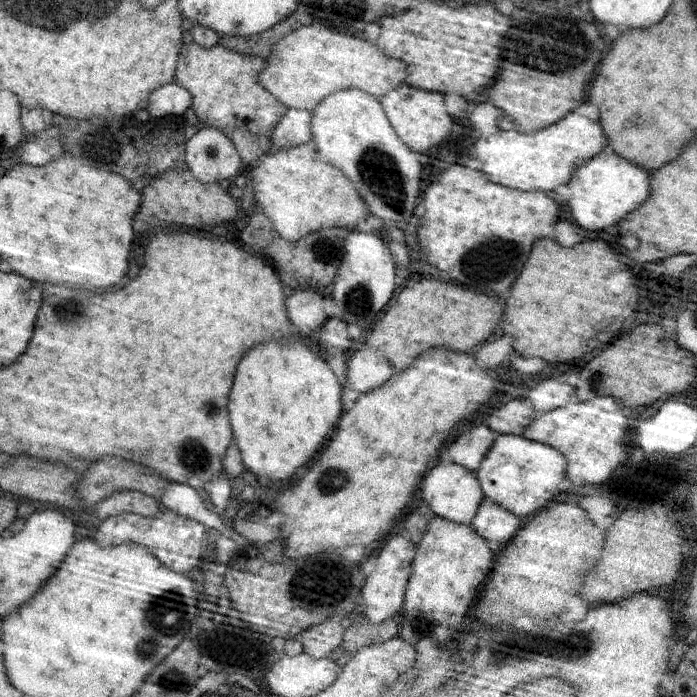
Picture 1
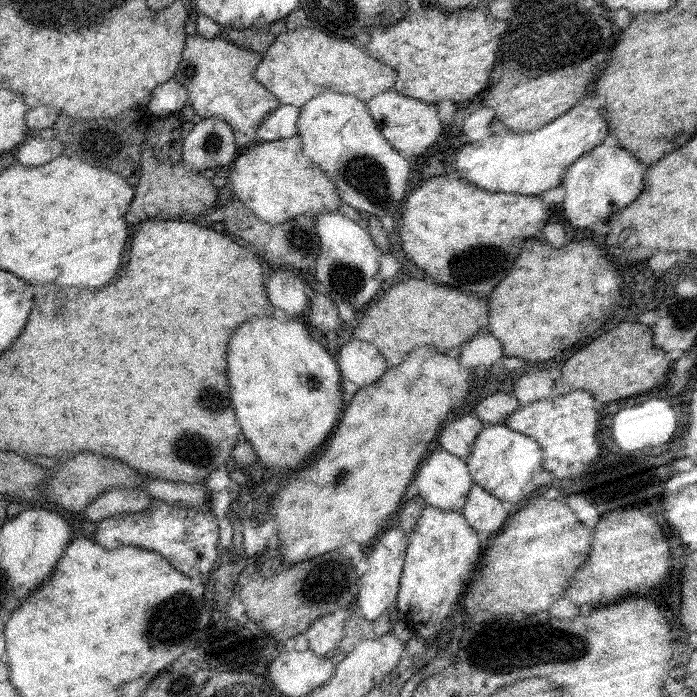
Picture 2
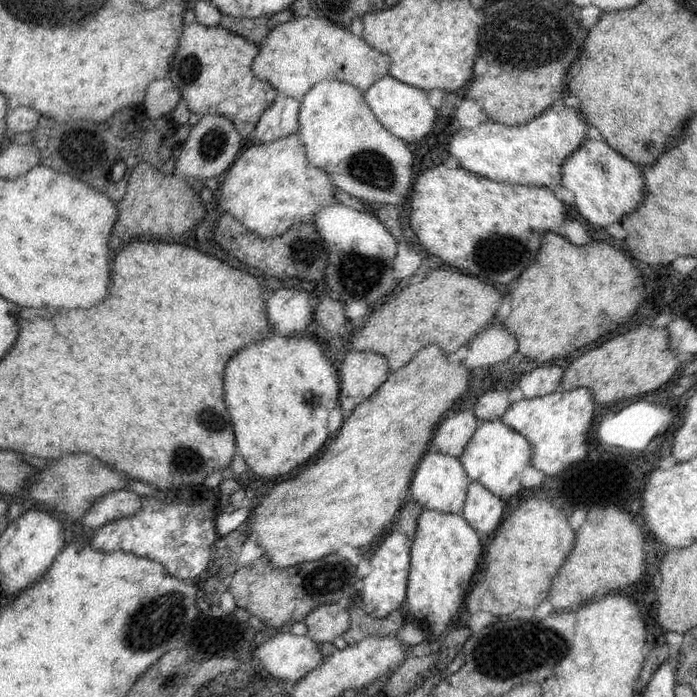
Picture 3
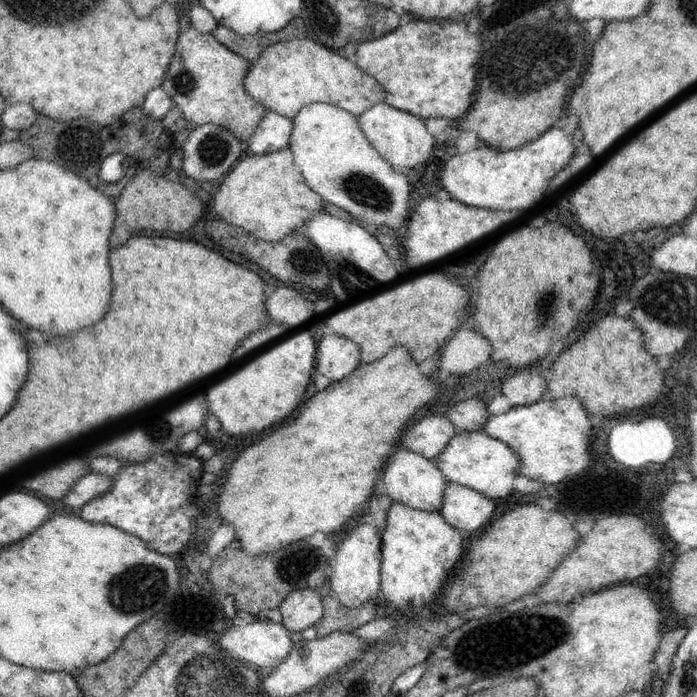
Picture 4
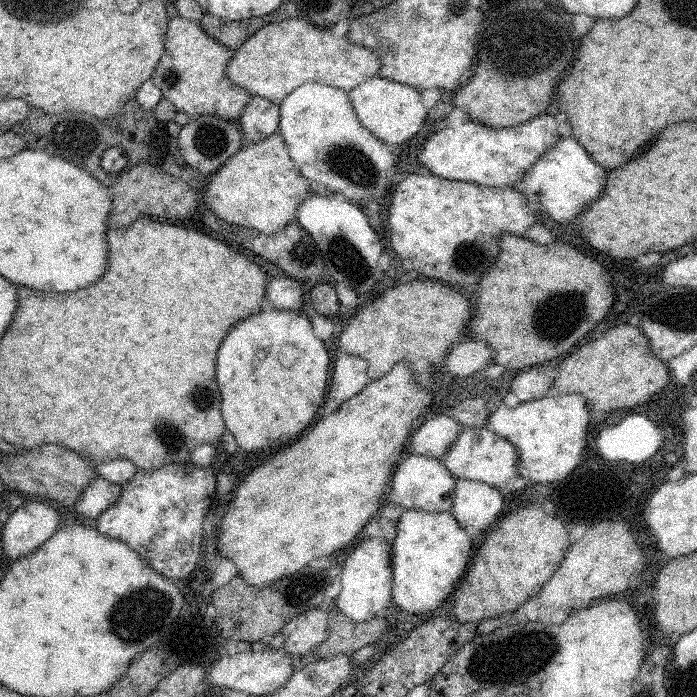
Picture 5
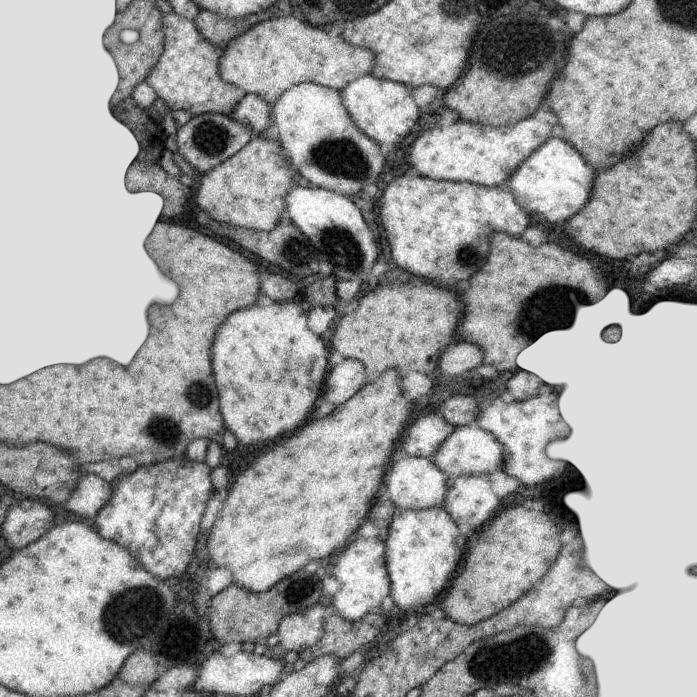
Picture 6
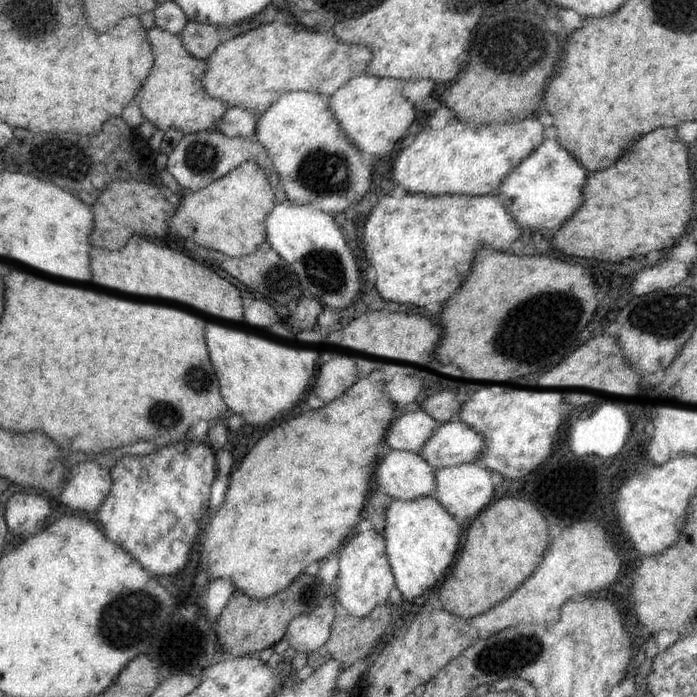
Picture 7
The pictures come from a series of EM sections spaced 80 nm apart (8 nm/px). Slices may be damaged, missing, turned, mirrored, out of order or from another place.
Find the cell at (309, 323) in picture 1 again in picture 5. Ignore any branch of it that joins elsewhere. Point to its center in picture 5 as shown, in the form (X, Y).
(284, 294)

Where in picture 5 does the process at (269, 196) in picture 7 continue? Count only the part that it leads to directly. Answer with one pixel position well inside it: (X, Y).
(260, 188)

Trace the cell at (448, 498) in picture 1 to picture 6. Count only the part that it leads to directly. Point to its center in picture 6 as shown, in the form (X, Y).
(413, 483)

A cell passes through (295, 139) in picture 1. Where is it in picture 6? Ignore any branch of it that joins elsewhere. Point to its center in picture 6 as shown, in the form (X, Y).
(253, 111)

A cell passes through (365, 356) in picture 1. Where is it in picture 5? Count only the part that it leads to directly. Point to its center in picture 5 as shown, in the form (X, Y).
(351, 375)

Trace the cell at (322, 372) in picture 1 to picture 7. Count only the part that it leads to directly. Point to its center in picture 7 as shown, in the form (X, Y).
(263, 351)

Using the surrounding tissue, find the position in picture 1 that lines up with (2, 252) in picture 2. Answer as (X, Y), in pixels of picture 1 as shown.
(0, 250)

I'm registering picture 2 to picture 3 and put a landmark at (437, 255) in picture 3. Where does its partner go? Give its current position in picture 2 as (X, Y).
(413, 265)

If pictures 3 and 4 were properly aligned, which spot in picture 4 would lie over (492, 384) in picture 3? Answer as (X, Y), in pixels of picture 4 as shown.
(475, 394)

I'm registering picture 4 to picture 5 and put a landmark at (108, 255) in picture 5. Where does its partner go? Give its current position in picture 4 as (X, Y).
(105, 279)

